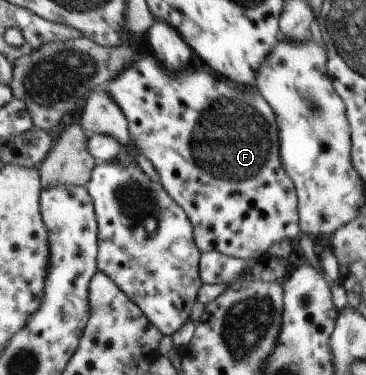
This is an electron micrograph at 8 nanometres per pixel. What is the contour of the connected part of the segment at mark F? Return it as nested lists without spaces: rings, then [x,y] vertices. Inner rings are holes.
[[[145,50],[145,56],[133,61],[115,80],[107,84],[107,92],[113,98],[113,102],[119,104],[123,110],[127,122],[129,122],[129,134],[131,142],[135,142],[139,153],[143,154],[155,167],[159,180],[167,194],[185,211],[191,224],[193,225],[193,238],[201,253],[217,251],[227,256],[250,260],[251,258],[265,257],[267,250],[273,244],[279,244],[283,240],[290,240],[298,243],[303,233],[299,226],[298,198],[293,180],[281,166],[281,156],[279,148],[279,131],[274,110],[267,104],[255,88],[242,88],[232,83],[229,79],[217,76],[213,70],[211,74],[207,70],[201,70],[201,66],[191,67],[179,73],[169,73],[162,67],[153,54]]]

